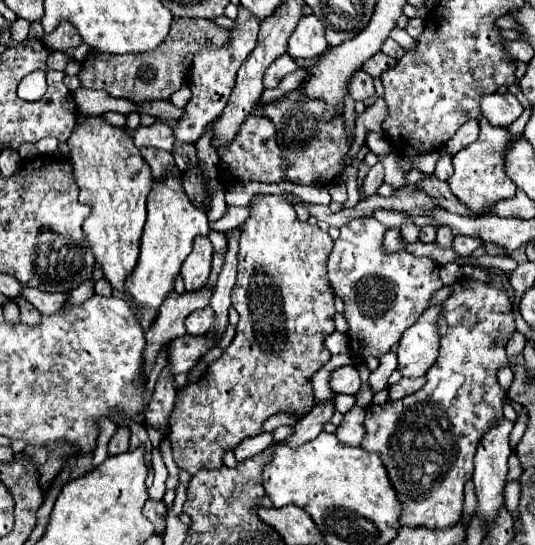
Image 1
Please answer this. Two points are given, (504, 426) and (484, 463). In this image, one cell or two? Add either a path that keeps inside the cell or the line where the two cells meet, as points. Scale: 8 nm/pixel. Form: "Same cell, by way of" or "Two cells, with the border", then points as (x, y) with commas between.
Same cell, by way of (489, 453)

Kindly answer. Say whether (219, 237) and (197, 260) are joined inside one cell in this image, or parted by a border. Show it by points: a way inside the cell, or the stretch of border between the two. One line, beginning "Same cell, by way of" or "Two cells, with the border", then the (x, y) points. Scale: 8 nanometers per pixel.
Two cells, with the border (207, 285), (212, 268), (213, 253), (213, 245), (211, 244), (211, 241), (209, 240), (208, 236)

